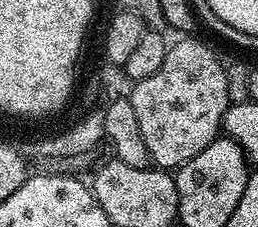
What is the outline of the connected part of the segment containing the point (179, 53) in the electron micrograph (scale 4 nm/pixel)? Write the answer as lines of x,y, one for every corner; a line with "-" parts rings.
182,37
179,43
171,42
166,48
166,56
164,57
164,65
160,65
160,69
156,73
152,73
152,77
144,77
137,80
133,84
134,87
128,92
128,98
132,105
133,111
136,113
136,122
140,124
140,137
144,137
144,145
148,145
148,153
153,166
159,169
177,169
182,167
188,161
192,161
192,157
196,157
196,153
200,153
200,149
208,149
208,145
212,140
219,138
222,131
222,118
226,115
226,109
230,106
230,94
228,93
228,81
226,80
226,69
223,60
218,60
218,55
206,43
201,43
198,39
190,39
194,37

